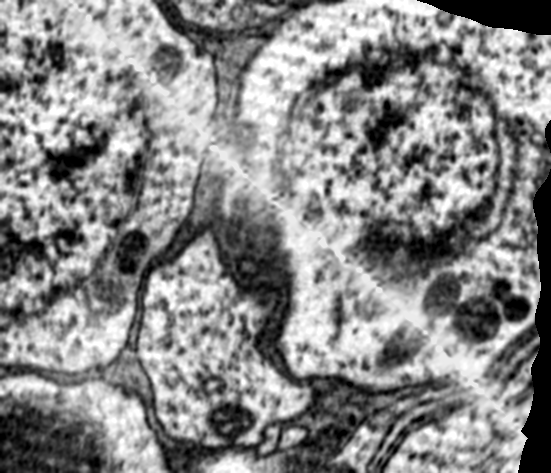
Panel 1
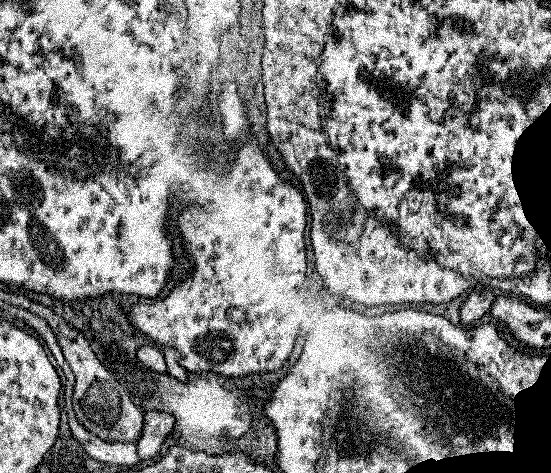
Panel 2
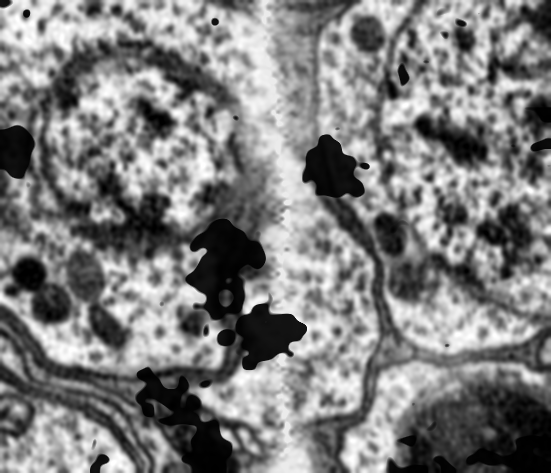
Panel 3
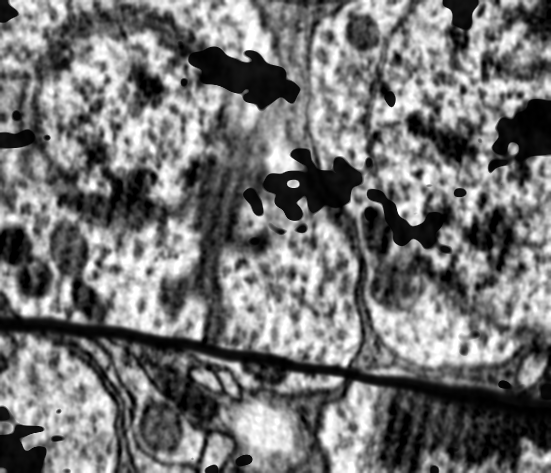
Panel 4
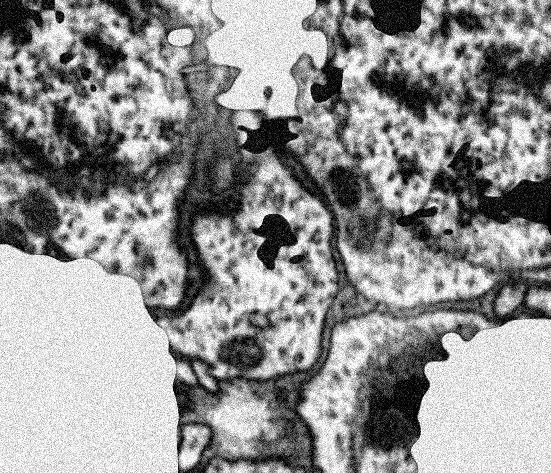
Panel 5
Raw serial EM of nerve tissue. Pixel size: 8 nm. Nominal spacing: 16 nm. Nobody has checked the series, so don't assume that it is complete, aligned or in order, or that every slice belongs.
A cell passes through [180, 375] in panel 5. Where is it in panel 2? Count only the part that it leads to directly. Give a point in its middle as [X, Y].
[151, 357]

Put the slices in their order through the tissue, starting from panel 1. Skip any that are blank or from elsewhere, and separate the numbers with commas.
1, 2, 5, 3, 4

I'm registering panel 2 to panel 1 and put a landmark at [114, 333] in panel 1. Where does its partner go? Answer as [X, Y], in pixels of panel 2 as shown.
[330, 260]

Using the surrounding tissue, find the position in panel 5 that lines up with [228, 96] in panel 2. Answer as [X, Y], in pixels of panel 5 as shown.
[243, 114]

